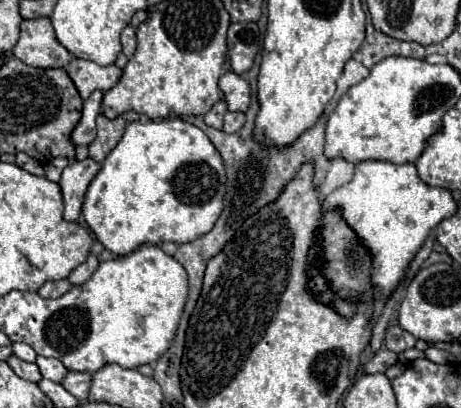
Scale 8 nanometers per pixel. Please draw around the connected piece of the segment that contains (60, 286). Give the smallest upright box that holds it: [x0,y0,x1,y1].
[39,279,71,299]

